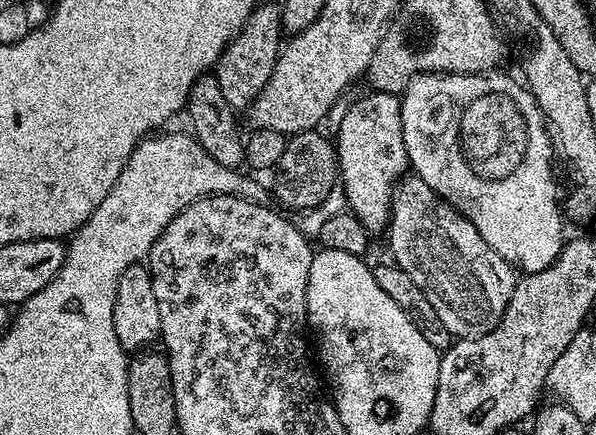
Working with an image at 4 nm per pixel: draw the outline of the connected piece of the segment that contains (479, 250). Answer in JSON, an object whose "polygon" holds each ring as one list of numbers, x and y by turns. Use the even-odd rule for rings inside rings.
{"polygon":[[408,175,397,184,392,198,392,215,388,218,387,237,392,248,391,260,402,267,418,287,422,287,434,311,438,311,438,319,446,323,453,338,481,337,500,324,510,303,510,295,514,295,516,290,517,270,509,261,502,259,502,255,498,255,482,235,478,235,478,227,474,227,474,223,444,202,422,178]]}

